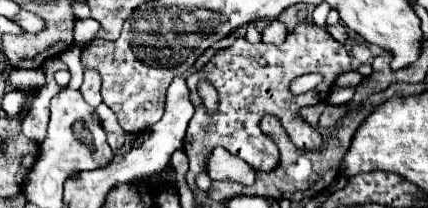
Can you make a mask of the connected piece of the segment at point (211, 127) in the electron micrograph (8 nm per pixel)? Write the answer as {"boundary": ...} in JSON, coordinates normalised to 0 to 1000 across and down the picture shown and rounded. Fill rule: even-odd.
{"boundary":[[[699,115],[685,154],[675,154],[675,173],[661,202],[661,221],[633,221],[633,212],[619,212],[619,202],[582,212],[572,183],[554,183],[540,231],[512,250],[493,298],[484,298],[470,337],[460,337],[456,356],[446,356],[437,375],[437,413],[446,433],[446,481],[456,490],[456,519],[460,519],[456,558],[442,587],[437,654],[432,654],[432,683],[428,683],[428,721],[442,750],[442,788],[446,788],[446,808],[437,827],[437,865],[442,865],[446,913],[460,913],[456,904],[456,846],[470,827],[470,779],[474,788],[484,779],[484,750],[498,731],[502,702],[535,712],[535,731],[554,740],[558,760],[572,760],[572,779],[582,798],[591,798],[596,817],[619,817],[619,827],[638,817],[647,798],[647,712],[643,712],[643,683],[633,683],[633,663],[619,635],[610,635],[610,615],[605,615],[610,567],[624,558],[624,548],[652,567],[652,587],[666,615],[675,673],[694,712],[708,712],[708,721],[745,712],[750,702],[750,663],[741,663],[745,683],[694,683],[694,577],[699,577],[694,548],[699,548],[699,529],[708,510],[731,510],[731,500],[755,490],[769,462],[769,433],[773,433],[787,356],[811,346],[811,337],[820,337],[820,279],[815,279],[811,240],[801,240],[797,212],[755,125],[741,125],[741,115]],[[722,346],[755,356],[755,404],[745,404],[731,442],[717,442],[717,452],[703,452],[703,462],[680,452],[675,404],[689,385],[689,365],[708,365],[708,356],[722,356]],[[474,385],[488,385],[502,413],[507,452],[512,452],[512,500],[507,500],[507,548],[502,558],[484,548],[484,529],[474,510],[474,481],[460,452],[460,413]]]}

